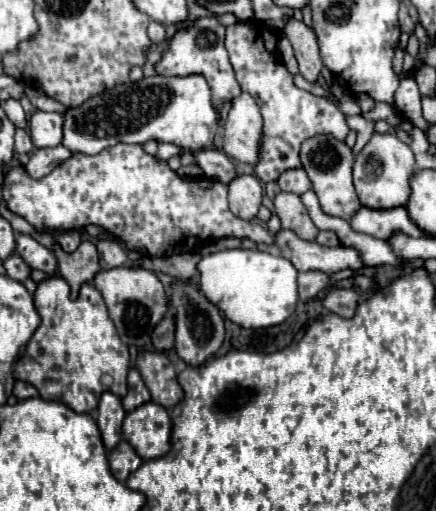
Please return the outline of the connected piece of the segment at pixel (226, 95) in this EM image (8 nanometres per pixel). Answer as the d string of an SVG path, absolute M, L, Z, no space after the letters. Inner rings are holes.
M216 16L198 18L188 28L178 30L170 40L168 48L162 54L162 58L156 62L156 72L160 76L188 76L188 74L204 74L208 86L212 86L212 104L216 106L216 112L224 106L224 102L238 96L240 84L236 82L232 64L228 60L228 52L224 48L224 26L218 22Z

